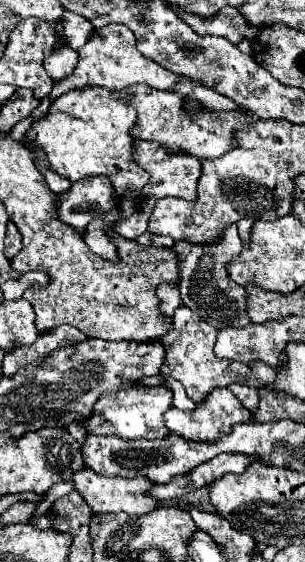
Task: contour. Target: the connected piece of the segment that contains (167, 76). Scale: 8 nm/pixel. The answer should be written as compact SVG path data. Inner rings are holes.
M110 24L106 28L94 30L94 34L90 36L90 40L78 50L78 64L74 68L74 72L70 76L66 76L66 80L60 80L54 84L52 88L52 96L58 98L60 94L68 92L70 88L84 88L84 86L106 86L106 88L126 88L132 84L146 84L150 88L158 88L158 90L172 90L180 96L194 96L194 100L198 100L200 104L206 104L206 108L214 108L214 110L236 110L238 104L234 104L230 98L222 96L220 92L214 92L206 86L202 86L196 80L190 80L188 76L178 76L162 66L158 66L154 60L142 56L136 48L136 38L130 32L130 28L122 26L122 24Z

